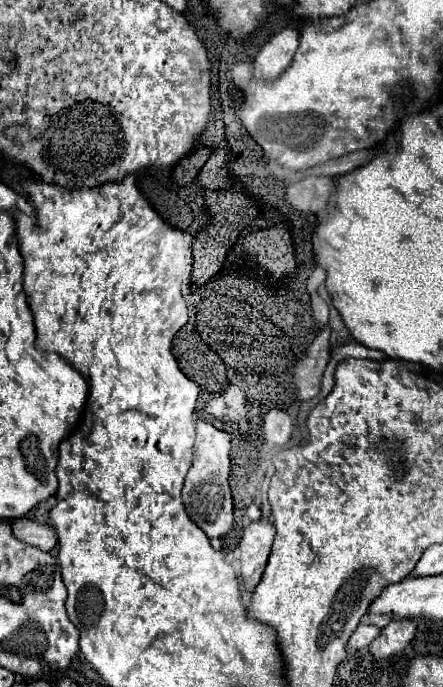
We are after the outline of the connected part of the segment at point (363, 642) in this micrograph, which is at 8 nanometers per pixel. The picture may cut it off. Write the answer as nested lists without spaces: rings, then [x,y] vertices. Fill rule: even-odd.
[[[360,623],[358,627],[356,627],[356,631],[352,633],[352,637],[350,637],[350,641],[348,641],[348,645],[350,647],[354,647],[354,649],[362,649],[362,647],[368,647],[378,635],[380,635],[380,627],[376,627],[376,625],[366,625],[366,623]]]

